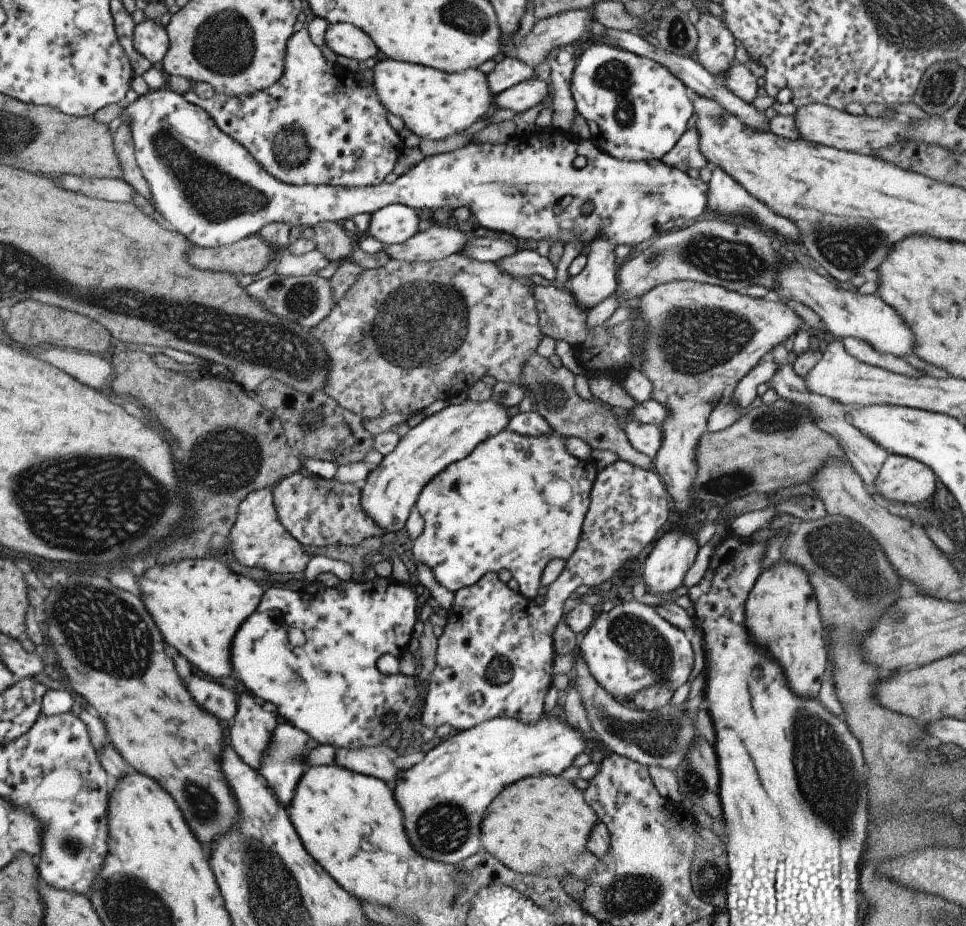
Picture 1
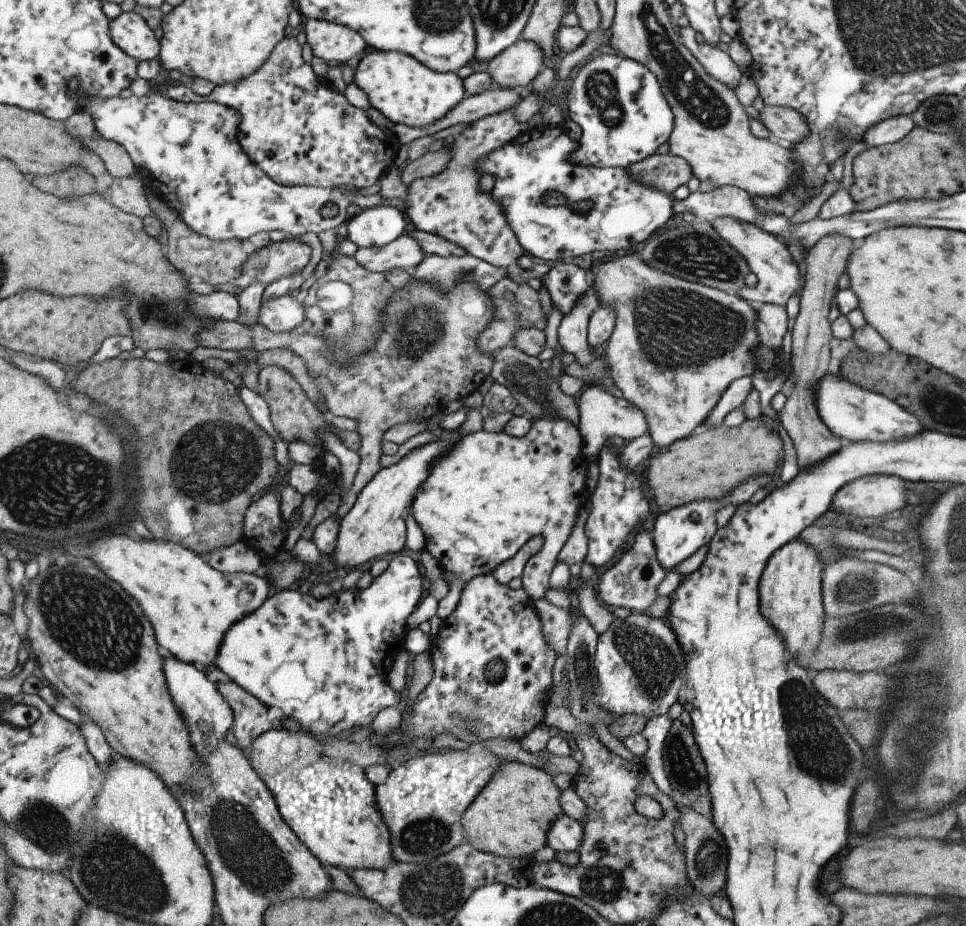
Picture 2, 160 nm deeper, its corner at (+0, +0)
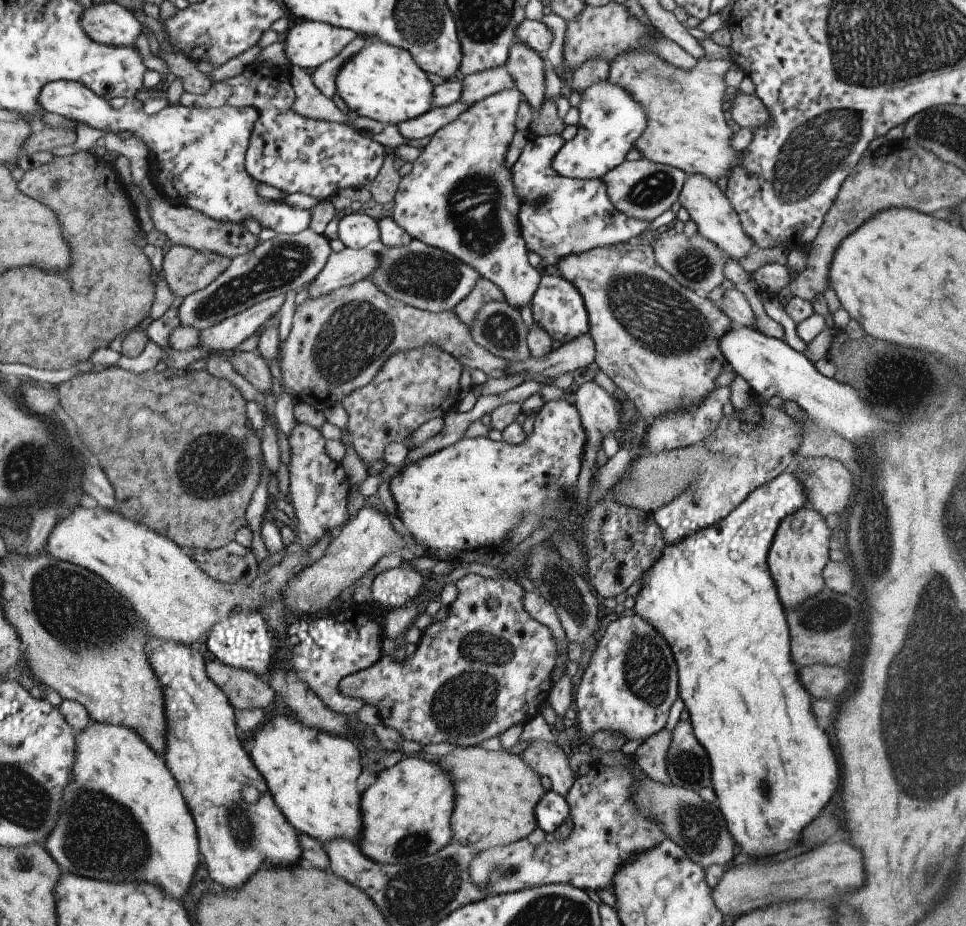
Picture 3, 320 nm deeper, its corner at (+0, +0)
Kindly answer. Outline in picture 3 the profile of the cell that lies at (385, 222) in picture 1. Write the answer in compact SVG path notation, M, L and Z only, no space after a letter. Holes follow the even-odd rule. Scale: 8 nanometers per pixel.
M342 212L338 218L337 238L345 247L353 250L365 248L370 242L378 240L377 221L365 214Z

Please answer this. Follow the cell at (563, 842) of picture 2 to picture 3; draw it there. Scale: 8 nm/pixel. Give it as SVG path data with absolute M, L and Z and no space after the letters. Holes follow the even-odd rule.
M550 788L542 794L533 807L536 826L543 832L553 832L558 824L568 817L568 806L564 797Z

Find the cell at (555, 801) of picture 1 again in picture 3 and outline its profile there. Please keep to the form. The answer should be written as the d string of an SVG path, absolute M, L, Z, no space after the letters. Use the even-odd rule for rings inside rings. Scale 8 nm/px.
M456 747L449 754L432 759L448 773L455 790L449 819L451 840L473 851L480 851L525 839L537 827L533 807L546 789L539 783L540 776L521 760L519 754L479 747Z

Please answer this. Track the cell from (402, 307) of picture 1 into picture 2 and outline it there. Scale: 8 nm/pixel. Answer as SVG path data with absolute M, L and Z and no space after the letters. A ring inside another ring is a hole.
M409 278L407 286L402 291L396 291L384 306L384 318L380 321L379 338L374 346L360 355L351 367L341 367L329 356L331 346L320 335L304 333L301 328L295 327L292 332L274 333L257 323L254 327L244 327L237 321L209 321L194 336L199 346L220 348L221 350L255 349L262 352L273 348L287 348L300 356L306 366L309 376L314 378L315 385L325 399L324 410L333 416L352 418L356 422L357 436L360 438L357 454L359 463L351 488L338 506L337 515L341 518L355 502L359 491L367 484L370 478L382 467L378 465L382 454L380 438L391 426L407 420L413 422L429 421L431 416L439 410L444 411L449 403L465 398L471 392L478 390L481 380L490 372L492 365L491 353L476 351L475 337L486 327L492 314L490 297L486 291L476 287L474 283L456 283L448 293L441 293L426 281L417 281Z

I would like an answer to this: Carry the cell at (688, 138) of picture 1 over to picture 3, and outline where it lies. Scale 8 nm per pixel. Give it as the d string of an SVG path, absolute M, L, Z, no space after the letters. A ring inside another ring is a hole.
M647 159L622 160L602 176L607 198L626 217L648 222L669 209L678 199L686 174L675 167L652 163Z

